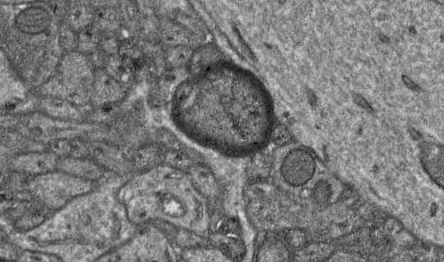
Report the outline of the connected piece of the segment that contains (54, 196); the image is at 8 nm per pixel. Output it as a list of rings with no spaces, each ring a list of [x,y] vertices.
[[[59,170],[35,175],[29,184],[33,200],[42,202],[51,212],[70,199],[94,189],[96,181],[73,176]]]

